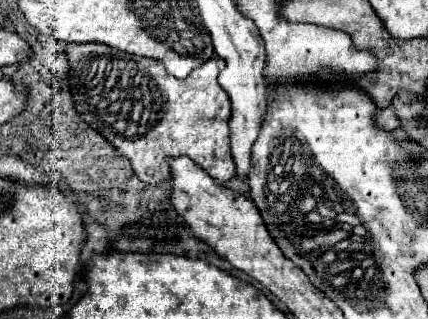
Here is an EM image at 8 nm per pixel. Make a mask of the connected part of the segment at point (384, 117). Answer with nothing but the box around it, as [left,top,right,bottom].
[376,107,402,131]

